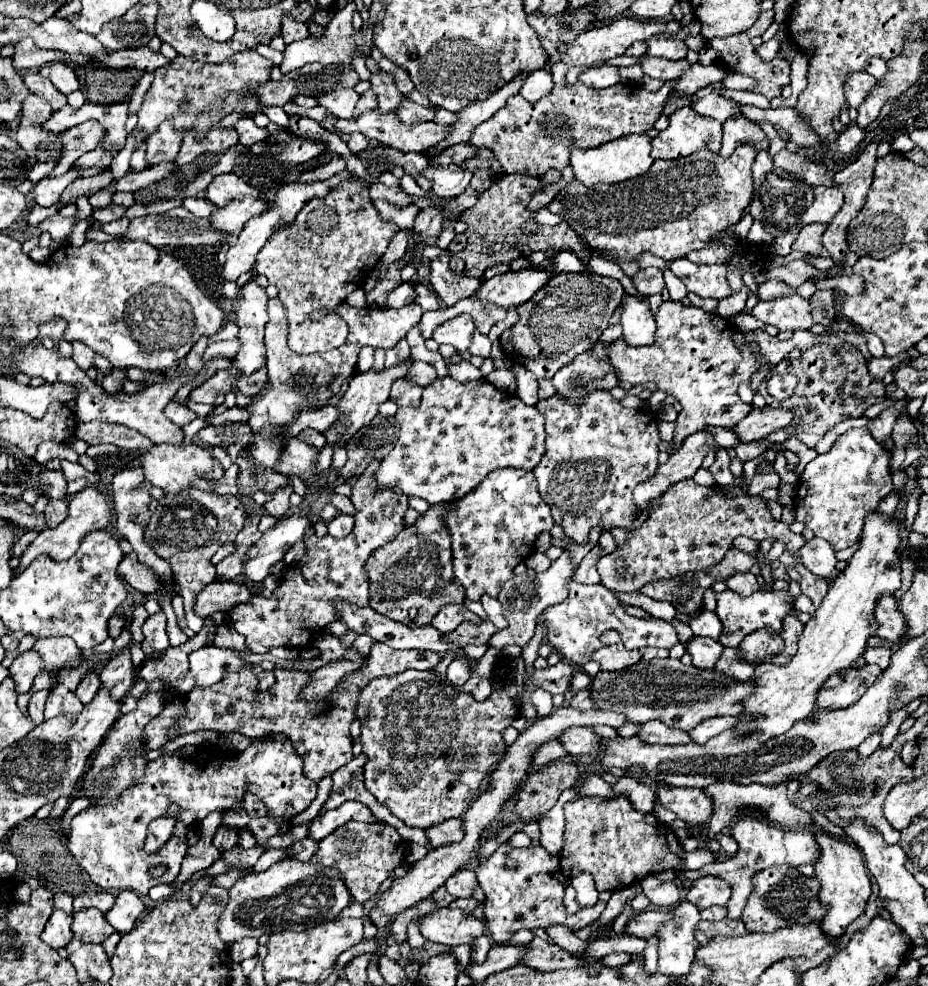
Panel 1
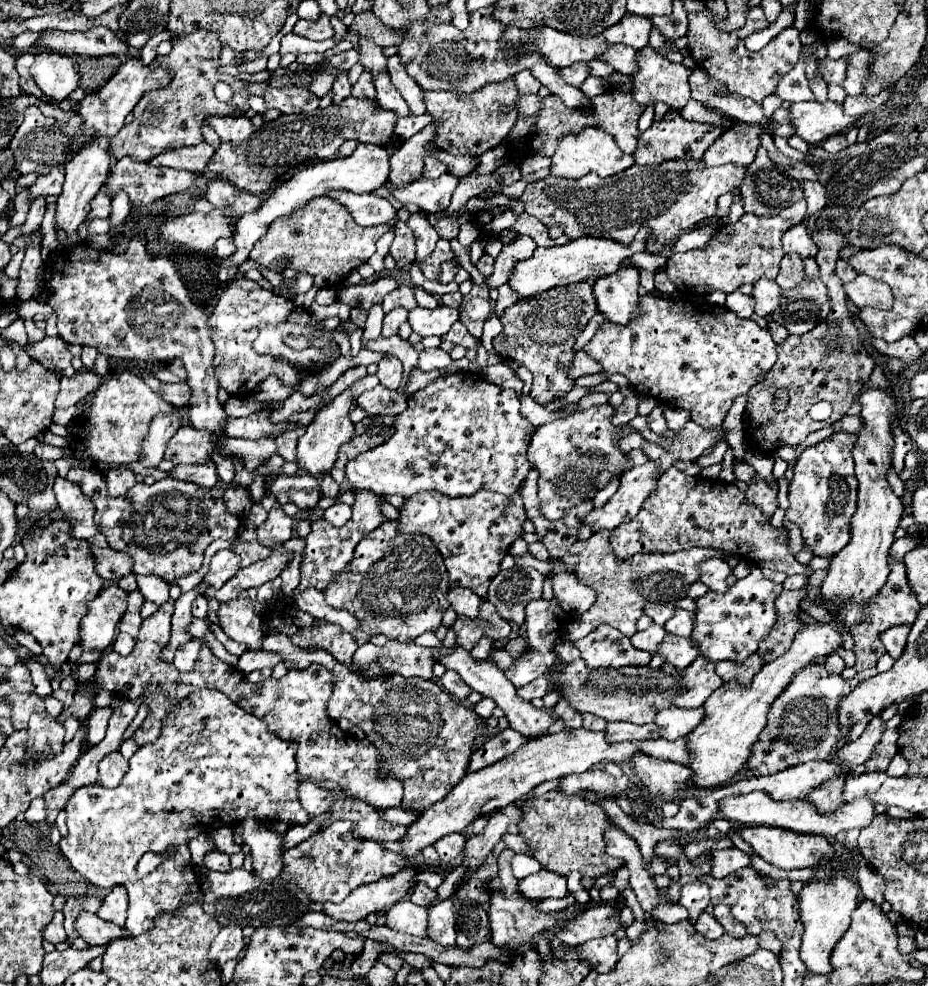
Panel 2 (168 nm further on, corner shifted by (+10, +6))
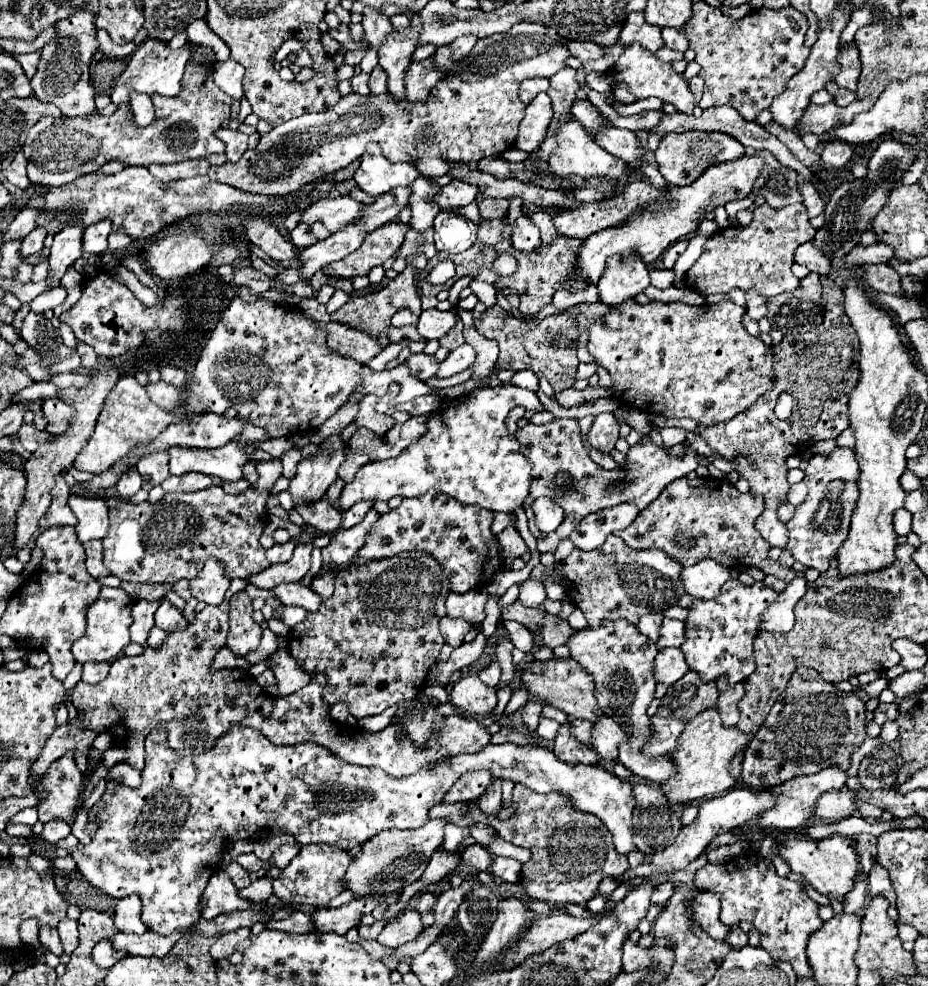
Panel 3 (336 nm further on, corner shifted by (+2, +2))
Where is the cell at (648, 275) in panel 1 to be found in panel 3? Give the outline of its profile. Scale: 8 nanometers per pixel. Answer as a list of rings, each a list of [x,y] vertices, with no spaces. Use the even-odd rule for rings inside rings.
[[[655,269],[651,271],[651,285],[657,289],[667,289],[675,281],[675,273],[669,269]]]

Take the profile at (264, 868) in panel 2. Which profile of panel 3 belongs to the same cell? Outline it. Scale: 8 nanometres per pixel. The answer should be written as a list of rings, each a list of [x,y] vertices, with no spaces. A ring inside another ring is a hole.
[[[267,875],[239,891],[239,895],[245,895],[245,899],[253,899],[253,901],[267,901],[271,893],[273,893],[273,879]]]

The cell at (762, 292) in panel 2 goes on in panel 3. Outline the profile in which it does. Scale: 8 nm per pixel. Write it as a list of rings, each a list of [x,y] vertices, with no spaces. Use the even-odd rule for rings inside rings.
[[[747,291],[747,315],[751,319],[761,319],[767,315],[767,297],[759,295],[757,291]]]

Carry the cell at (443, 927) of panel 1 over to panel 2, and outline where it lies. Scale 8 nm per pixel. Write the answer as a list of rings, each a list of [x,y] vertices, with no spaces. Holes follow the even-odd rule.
[[[399,901],[385,911],[385,925],[399,933],[425,937],[427,909],[411,903],[411,901]]]

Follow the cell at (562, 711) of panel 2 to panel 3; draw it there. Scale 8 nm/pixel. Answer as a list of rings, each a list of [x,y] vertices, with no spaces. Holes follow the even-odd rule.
[[[565,721],[561,727],[559,727],[559,733],[555,737],[555,747],[553,747],[553,753],[563,759],[565,763],[589,763],[589,765],[595,765],[599,761],[597,753],[593,747],[589,745],[583,745],[581,741],[577,741],[573,735],[571,735],[571,723]]]

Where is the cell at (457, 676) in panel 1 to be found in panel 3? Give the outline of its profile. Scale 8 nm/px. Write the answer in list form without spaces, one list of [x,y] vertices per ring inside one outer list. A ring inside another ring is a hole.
[[[465,675],[451,689],[451,703],[461,713],[491,713],[497,705],[493,687],[487,687],[477,675]]]

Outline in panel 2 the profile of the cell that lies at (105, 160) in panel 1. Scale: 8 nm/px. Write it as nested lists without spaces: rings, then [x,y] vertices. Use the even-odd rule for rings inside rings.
[[[65,167],[53,169],[49,175],[39,175],[37,181],[27,189],[29,191],[29,201],[37,199],[37,195],[55,195],[57,197],[61,193],[63,177],[65,177]]]

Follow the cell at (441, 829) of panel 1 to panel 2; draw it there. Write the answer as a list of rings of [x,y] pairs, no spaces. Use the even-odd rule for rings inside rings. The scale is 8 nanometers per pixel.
[[[453,833],[453,835],[445,835],[443,839],[439,839],[435,843],[435,849],[443,861],[443,865],[449,865],[451,861],[455,861],[459,857],[459,853],[463,851],[465,845],[465,837],[461,833]]]

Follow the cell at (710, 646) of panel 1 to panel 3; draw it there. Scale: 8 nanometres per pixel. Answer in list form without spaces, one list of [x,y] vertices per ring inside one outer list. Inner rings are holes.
[[[665,647],[659,649],[655,657],[655,677],[663,685],[673,685],[689,671],[689,665],[685,661],[685,655],[679,647]]]

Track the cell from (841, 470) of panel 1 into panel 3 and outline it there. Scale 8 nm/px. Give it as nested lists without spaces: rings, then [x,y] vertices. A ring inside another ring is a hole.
[[[835,447],[829,455],[813,455],[809,459],[809,465],[805,469],[805,481],[809,485],[807,499],[795,509],[795,515],[787,523],[787,551],[791,551],[795,561],[821,573],[829,569],[829,563],[835,559],[837,551],[843,547],[849,535],[851,515],[859,499],[857,479],[859,463],[849,447]]]

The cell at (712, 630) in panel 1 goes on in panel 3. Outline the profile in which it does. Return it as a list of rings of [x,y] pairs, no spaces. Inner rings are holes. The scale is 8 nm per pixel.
[[[663,619],[659,649],[663,647],[681,647],[685,643],[685,621],[679,619]]]

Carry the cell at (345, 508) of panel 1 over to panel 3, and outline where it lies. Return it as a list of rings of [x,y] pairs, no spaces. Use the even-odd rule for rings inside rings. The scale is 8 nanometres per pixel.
[[[337,479],[329,489],[327,489],[327,493],[325,493],[325,499],[329,501],[329,503],[337,503],[339,501],[339,497],[341,497],[341,491],[343,491],[343,487],[345,487],[345,483],[343,483],[343,479]]]

